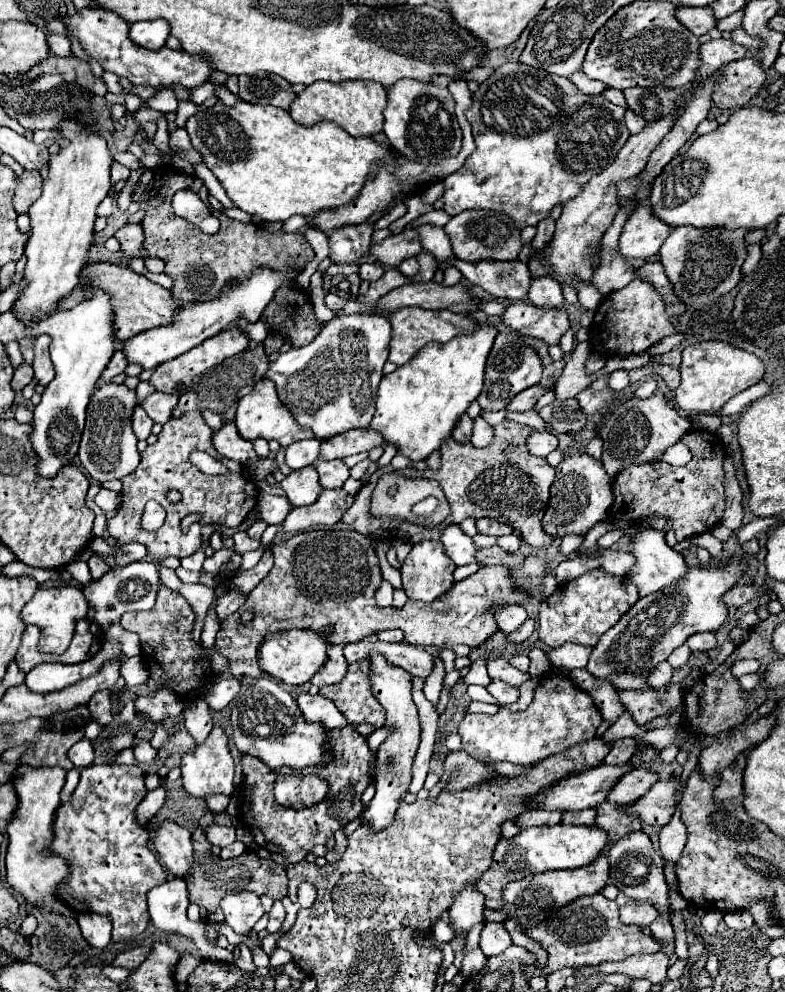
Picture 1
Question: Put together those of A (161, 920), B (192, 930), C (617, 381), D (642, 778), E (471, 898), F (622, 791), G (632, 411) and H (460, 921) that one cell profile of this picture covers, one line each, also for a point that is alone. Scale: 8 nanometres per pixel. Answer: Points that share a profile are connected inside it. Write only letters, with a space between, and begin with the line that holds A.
A B
C
D F
E H
G

